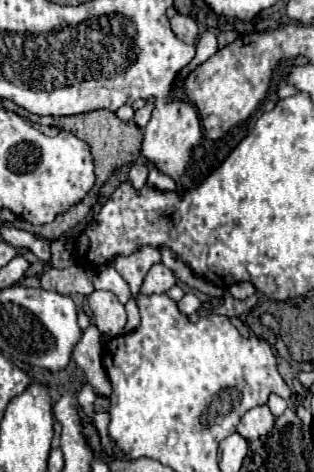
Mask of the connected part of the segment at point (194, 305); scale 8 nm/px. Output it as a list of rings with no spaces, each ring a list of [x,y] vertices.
[[[186,293],[180,301],[178,301],[178,309],[184,313],[184,315],[190,315],[190,313],[196,313],[198,311],[198,307],[202,305],[202,301],[200,301],[200,297],[196,295],[196,293]]]

